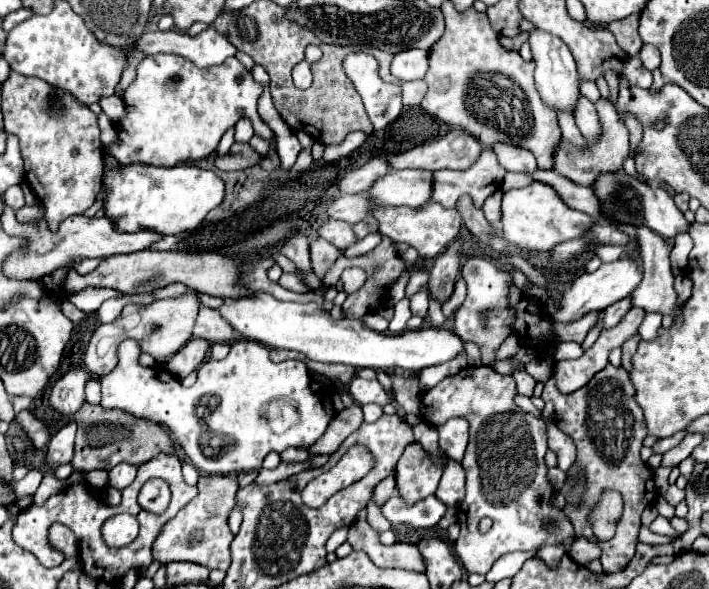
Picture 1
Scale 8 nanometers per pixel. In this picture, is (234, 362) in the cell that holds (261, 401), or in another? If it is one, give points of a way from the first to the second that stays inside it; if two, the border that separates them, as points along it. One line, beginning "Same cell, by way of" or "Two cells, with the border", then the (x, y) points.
Same cell, by way of (242, 366)

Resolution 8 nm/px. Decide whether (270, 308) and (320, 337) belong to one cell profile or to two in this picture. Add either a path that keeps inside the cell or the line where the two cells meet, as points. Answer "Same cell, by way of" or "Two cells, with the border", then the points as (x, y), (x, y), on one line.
Same cell, by way of (294, 327)

